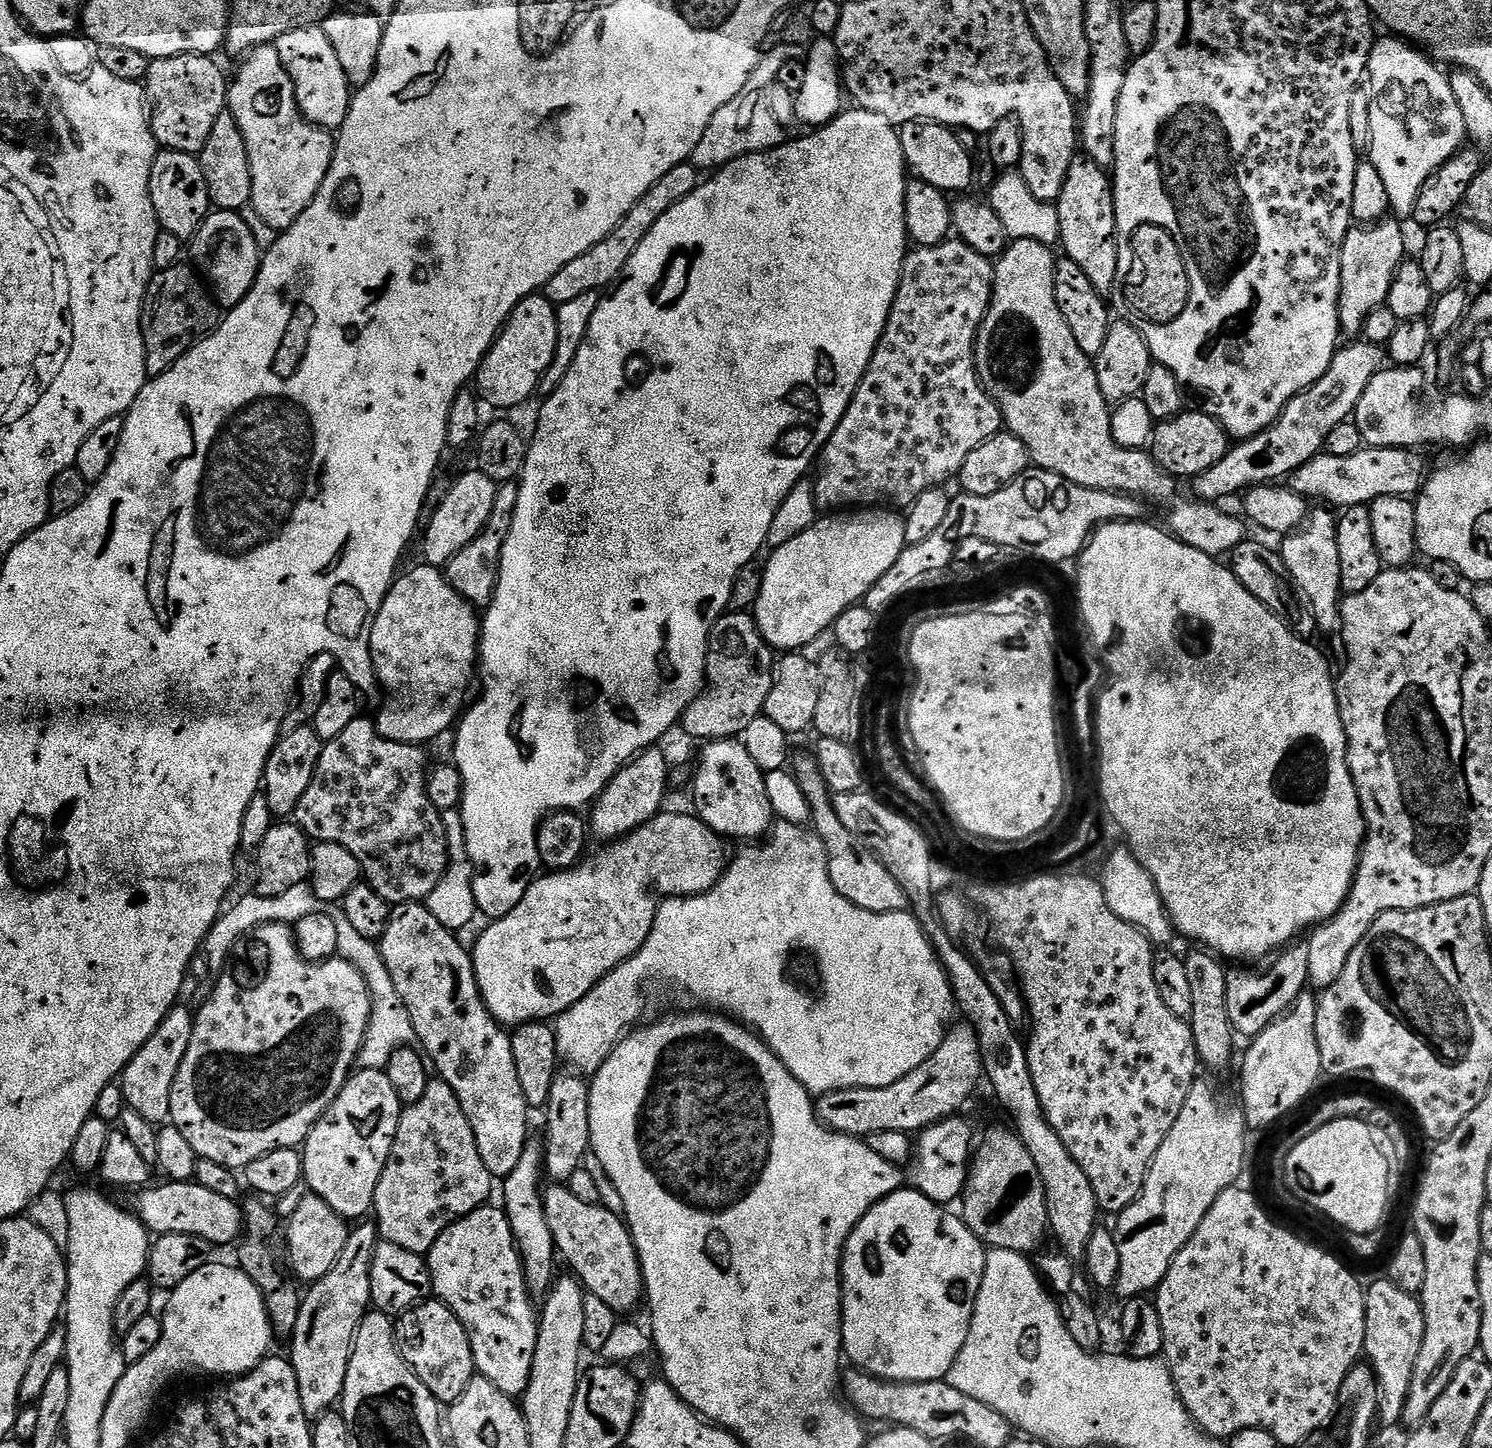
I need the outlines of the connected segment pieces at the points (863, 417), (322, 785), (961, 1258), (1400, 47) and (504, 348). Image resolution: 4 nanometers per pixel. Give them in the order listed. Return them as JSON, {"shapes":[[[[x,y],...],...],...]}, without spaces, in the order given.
{"shapes":[[[[949,238],[938,246],[929,248],[916,246],[905,256],[896,297],[892,303],[882,338],[874,350],[874,358],[870,358],[870,366],[866,370],[846,414],[842,414],[842,422],[838,422],[834,434],[824,446],[822,455],[815,461],[812,489],[816,495],[817,505],[824,506],[824,503],[828,503],[832,507],[829,509],[832,510],[856,510],[861,506],[906,510],[916,501],[918,494],[926,494],[926,490],[947,485],[946,482],[951,476],[952,479],[959,477],[962,462],[966,462],[966,458],[970,458],[971,452],[978,450],[978,446],[982,446],[982,442],[986,442],[1002,431],[998,406],[980,384],[980,375],[976,373],[976,332],[980,328],[980,323],[984,321],[988,304],[992,301],[993,267],[993,261],[989,257],[978,254],[978,250],[974,250],[959,238]]],[[[354,719],[350,722],[350,726],[346,726],[346,730],[342,730],[342,734],[338,734],[336,738],[327,741],[321,747],[320,757],[316,763],[312,781],[306,786],[306,794],[302,794],[302,802],[296,804],[294,813],[296,827],[302,829],[309,841],[322,844],[337,844],[348,850],[360,863],[360,870],[366,883],[378,894],[382,894],[382,898],[386,898],[388,903],[393,906],[427,901],[430,890],[434,890],[434,886],[440,881],[440,877],[446,870],[444,850],[448,844],[448,840],[444,834],[444,822],[442,820],[444,818],[440,809],[428,801],[428,795],[426,794],[426,786],[428,785],[426,773],[429,771],[430,763],[428,764],[428,756],[424,751],[425,749],[419,744],[403,744],[402,742],[394,742],[393,740],[382,738],[377,734],[375,723],[371,719]]],[[[912,1186],[901,1187],[899,1192],[892,1192],[882,1198],[854,1226],[848,1241],[844,1243],[844,1257],[840,1259],[840,1313],[842,1314],[842,1338],[844,1339],[843,1355],[853,1360],[855,1367],[862,1372],[868,1372],[879,1380],[894,1382],[930,1382],[945,1379],[954,1366],[954,1358],[962,1346],[966,1346],[966,1334],[970,1334],[970,1326],[974,1318],[974,1306],[978,1298],[978,1290],[982,1286],[982,1274],[986,1266],[988,1252],[986,1246],[966,1225],[959,1215],[956,1216],[945,1205],[937,1204],[931,1195],[917,1190]]],[[[1392,34],[1385,37],[1373,43],[1366,69],[1366,84],[1372,87],[1372,101],[1368,104],[1372,145],[1366,156],[1382,177],[1382,186],[1386,186],[1391,215],[1408,222],[1412,220],[1418,190],[1434,170],[1465,147],[1466,135],[1449,77],[1440,73],[1441,69],[1419,47]]],[[[543,294],[527,296],[525,300],[518,302],[518,306],[514,306],[514,310],[508,316],[508,321],[497,334],[492,348],[484,355],[480,369],[476,371],[474,377],[475,391],[487,407],[489,404],[492,408],[516,408],[519,404],[526,403],[532,395],[537,395],[544,372],[554,362],[554,350],[558,344],[556,310],[557,305],[551,304],[547,296]]]]}

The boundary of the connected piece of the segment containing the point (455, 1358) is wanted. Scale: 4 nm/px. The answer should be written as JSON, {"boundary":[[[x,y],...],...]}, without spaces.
{"boundary":[[[429,1298],[409,1312],[401,1312],[395,1326],[396,1345],[400,1348],[402,1358],[411,1366],[414,1374],[418,1374],[426,1390],[430,1390],[430,1394],[434,1394],[441,1405],[454,1403],[462,1390],[470,1386],[472,1377],[477,1375],[470,1338],[462,1322],[458,1322],[456,1315],[445,1304]]]}

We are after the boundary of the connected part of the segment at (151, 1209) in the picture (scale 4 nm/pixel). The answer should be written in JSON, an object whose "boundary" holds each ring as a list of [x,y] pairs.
{"boundary":[[[160,1182],[157,1188],[145,1186],[135,1193],[134,1211],[149,1233],[156,1236],[166,1234],[194,1234],[213,1244],[235,1245],[241,1239],[244,1227],[244,1214],[236,1200],[222,1198],[205,1190],[194,1182]]]}

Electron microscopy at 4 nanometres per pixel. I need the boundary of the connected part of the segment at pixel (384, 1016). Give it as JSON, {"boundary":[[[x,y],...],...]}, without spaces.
{"boundary":[[[333,909],[331,915],[337,927],[338,946],[336,951],[339,959],[348,960],[366,978],[368,992],[372,995],[372,1013],[370,1022],[366,1026],[366,1038],[356,1055],[355,1067],[357,1069],[385,1071],[390,1062],[390,1054],[394,1050],[411,1045],[416,1040],[416,1031],[410,1022],[410,1014],[398,998],[398,989],[394,987],[394,978],[390,978],[390,970],[386,970],[384,959],[380,957],[380,949],[373,941],[358,934],[358,930],[347,921],[341,909]]]}

